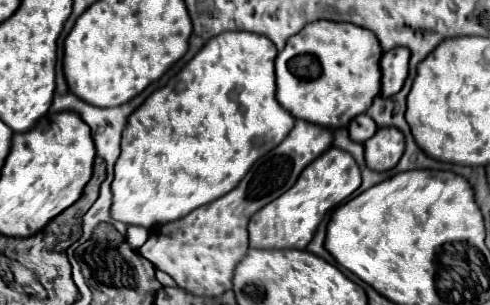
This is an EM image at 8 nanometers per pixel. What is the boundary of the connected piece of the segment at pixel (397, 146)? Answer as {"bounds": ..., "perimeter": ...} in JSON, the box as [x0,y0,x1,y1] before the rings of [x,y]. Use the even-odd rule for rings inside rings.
{"bounds":[365,127,405,171],"perimeter":[[[395,127],[379,129],[369,141],[365,141],[365,161],[373,171],[393,169],[405,151],[405,137]]]}

